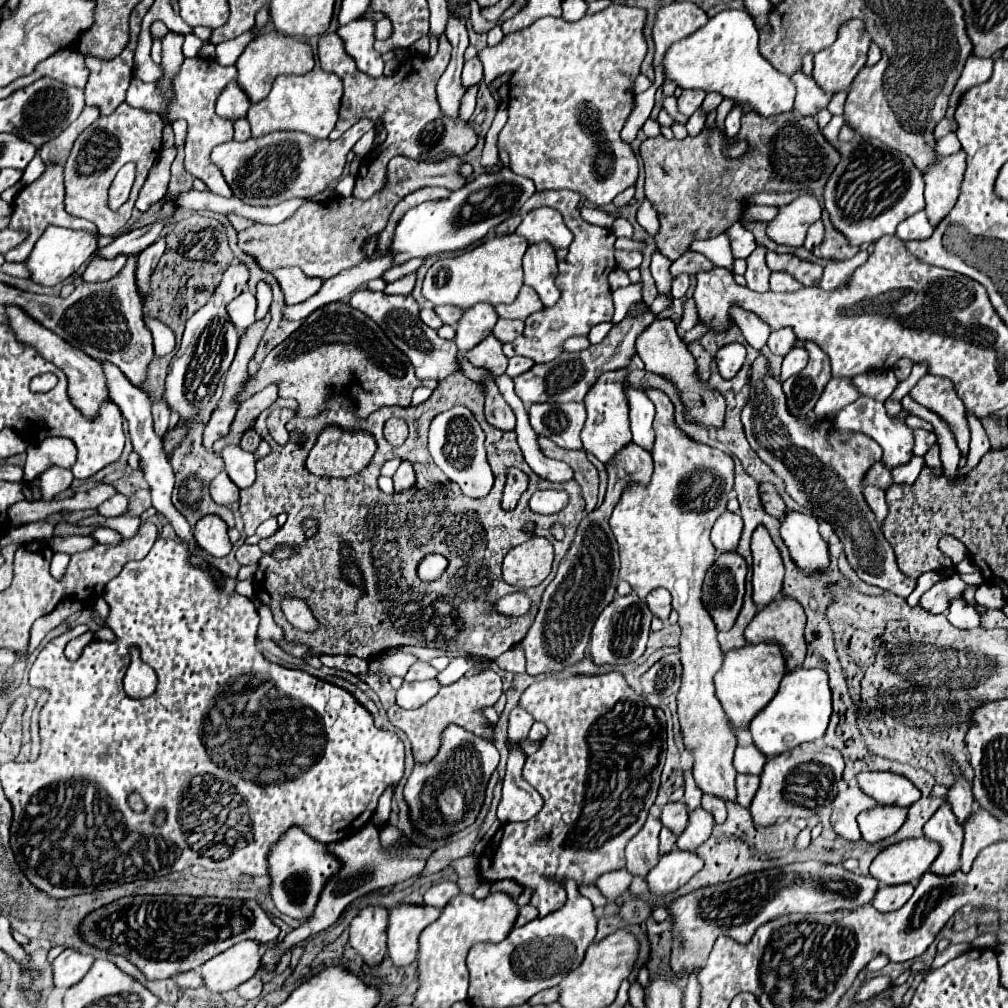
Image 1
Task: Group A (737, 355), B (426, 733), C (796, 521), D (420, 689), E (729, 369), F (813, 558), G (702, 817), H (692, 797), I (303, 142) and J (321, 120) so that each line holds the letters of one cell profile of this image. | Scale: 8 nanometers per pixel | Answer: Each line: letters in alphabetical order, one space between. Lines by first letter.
A E
B
C F
D
G
H
I
J

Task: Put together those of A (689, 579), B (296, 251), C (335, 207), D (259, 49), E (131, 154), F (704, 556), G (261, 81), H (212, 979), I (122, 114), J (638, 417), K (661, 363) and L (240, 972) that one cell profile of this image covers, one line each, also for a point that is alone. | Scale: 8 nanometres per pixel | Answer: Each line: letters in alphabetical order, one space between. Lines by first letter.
A F
B C
D G
E I
H L
J
K

